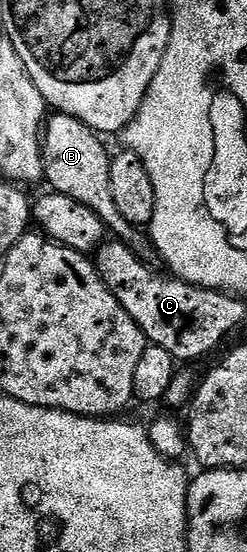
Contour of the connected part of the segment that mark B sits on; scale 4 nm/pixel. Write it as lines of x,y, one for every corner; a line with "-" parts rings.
54,112
43,126
41,138
41,162
45,165
44,180
49,181
48,188
55,193
62,193
79,203
84,203
103,219
106,230
114,238
120,239
125,246
145,264
156,266
159,258
157,249
148,236
138,226
127,223
111,196
111,153
105,150
100,136
83,124
79,119
66,113

